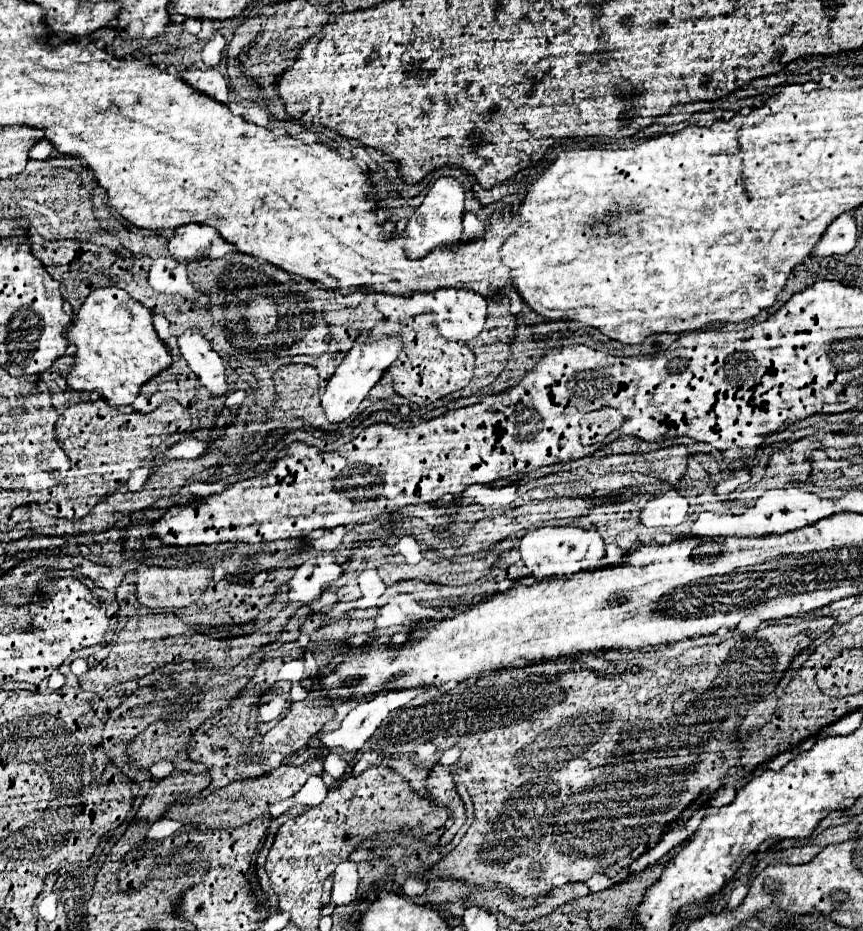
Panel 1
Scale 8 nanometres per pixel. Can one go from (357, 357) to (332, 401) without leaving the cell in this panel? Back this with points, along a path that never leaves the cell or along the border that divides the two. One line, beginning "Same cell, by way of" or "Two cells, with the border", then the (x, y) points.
Same cell, by way of (343, 380)

